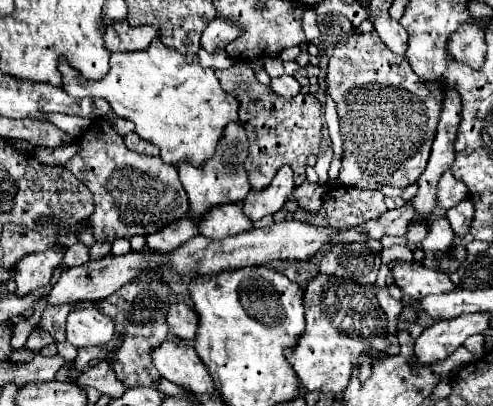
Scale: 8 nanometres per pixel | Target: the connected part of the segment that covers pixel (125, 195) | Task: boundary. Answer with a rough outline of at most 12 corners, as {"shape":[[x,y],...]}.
{"shape":[[105,118],[65,164],[93,194],[95,240],[187,216],[177,166]]}

